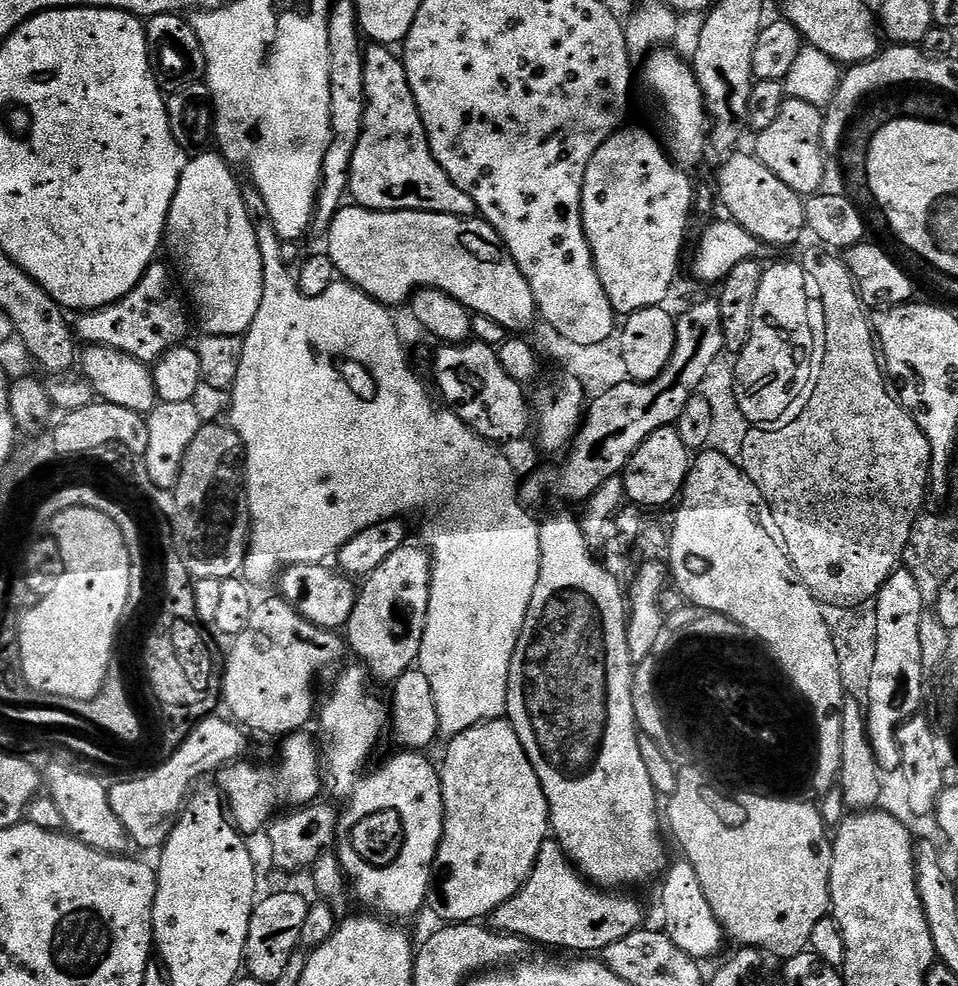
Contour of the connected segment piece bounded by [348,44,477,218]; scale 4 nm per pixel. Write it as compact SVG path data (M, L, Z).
M372 44L364 49L364 73L366 74L366 98L368 109L364 115L362 134L358 138L358 150L354 150L354 162L350 162L350 182L348 190L359 207L372 208L375 212L433 212L472 218L477 215L476 203L442 170L430 150L428 135L420 117L418 106L414 102L414 90L406 78L404 61L396 56L391 47Z

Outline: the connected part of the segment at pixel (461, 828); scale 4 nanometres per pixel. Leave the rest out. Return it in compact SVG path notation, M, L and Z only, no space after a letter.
M507 719L487 720L485 724L462 730L447 741L444 765L439 765L440 785L444 799L444 833L432 867L432 886L427 911L453 924L480 922L491 917L498 906L505 904L530 878L542 842L549 839L548 803L534 774L534 766Z

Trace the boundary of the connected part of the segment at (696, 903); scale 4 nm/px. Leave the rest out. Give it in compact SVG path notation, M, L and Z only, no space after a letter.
M680 858L678 862L669 863L663 873L662 881L664 885L660 888L660 904L664 907L663 931L667 932L668 937L678 946L678 950L686 950L695 960L707 962L711 956L716 956L720 952L720 947L726 944L726 933L724 927L718 922L714 910L710 910L710 902L706 902L706 894L702 890L702 882L698 882L698 874L689 860Z

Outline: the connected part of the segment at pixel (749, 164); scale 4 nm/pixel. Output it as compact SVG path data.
M732 154L727 157L728 168L720 172L720 200L728 207L727 215L741 224L744 229L751 234L761 245L768 244L792 244L800 235L805 235L806 225L804 222L804 200L799 192L790 190L782 178L778 178L767 168L761 160L757 160L755 155L736 156Z

